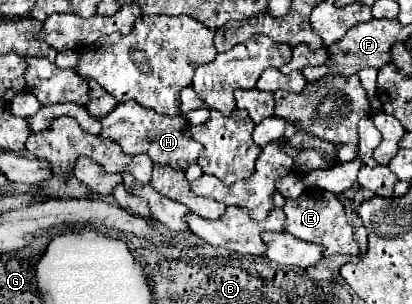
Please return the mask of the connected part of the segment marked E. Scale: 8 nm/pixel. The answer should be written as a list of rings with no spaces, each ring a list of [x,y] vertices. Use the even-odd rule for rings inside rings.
[[[306,189],[306,193],[298,199],[286,199],[282,207],[286,213],[286,229],[300,241],[318,243],[324,247],[326,255],[358,255],[358,243],[352,235],[352,229],[344,215],[344,205],[336,199],[334,193],[326,189]]]

